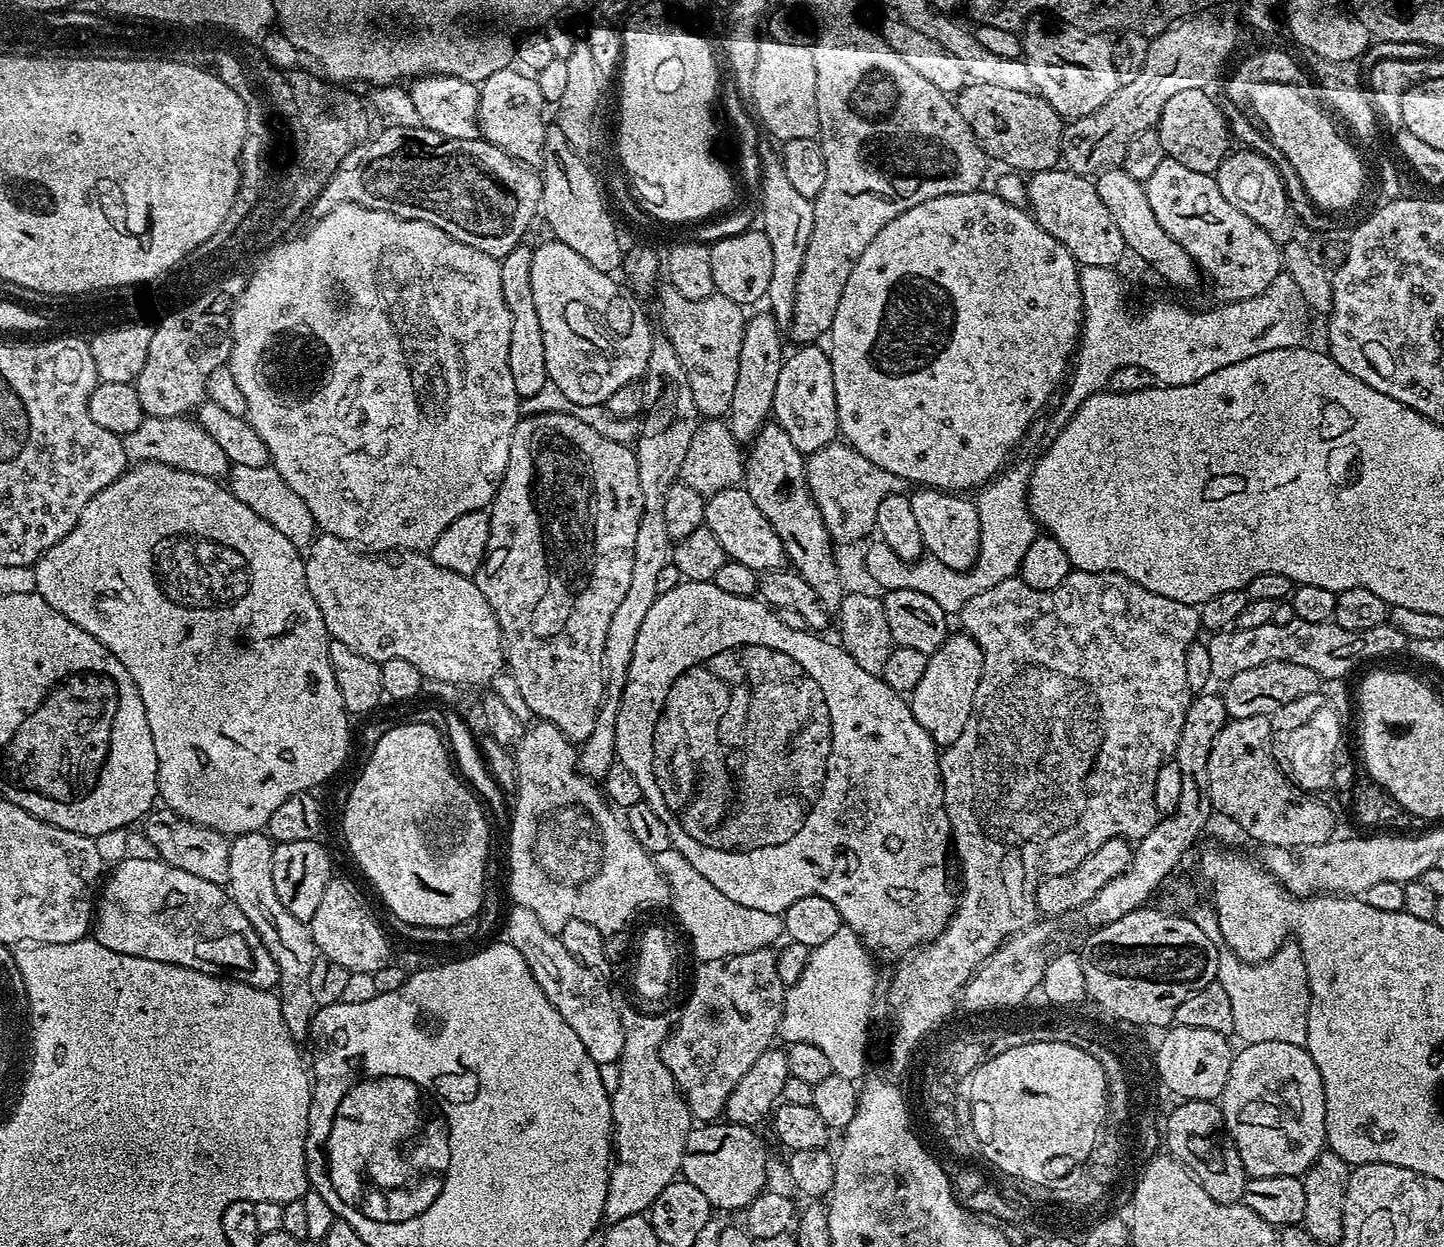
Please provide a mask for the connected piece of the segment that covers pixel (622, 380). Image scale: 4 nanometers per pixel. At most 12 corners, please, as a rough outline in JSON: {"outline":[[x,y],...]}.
{"outline":[[548,238],[528,268],[548,378],[607,405],[654,335],[637,297]]}

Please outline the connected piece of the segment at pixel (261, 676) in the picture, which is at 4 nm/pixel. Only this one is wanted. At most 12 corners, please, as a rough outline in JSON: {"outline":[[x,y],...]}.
{"outline":[[133,463],[34,567],[229,838],[350,714],[304,556]]}

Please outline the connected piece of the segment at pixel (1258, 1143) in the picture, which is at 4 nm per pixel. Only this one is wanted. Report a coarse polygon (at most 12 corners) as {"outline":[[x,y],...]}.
{"outline":[[1254,1042],[1218,1101],[1249,1177],[1303,1177],[1328,1139],[1307,1047]]}

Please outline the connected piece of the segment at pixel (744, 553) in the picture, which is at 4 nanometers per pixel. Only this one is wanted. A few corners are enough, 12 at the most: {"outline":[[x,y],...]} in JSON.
{"outline":[[742,486],[707,497],[704,522],[728,559],[757,574],[784,547]]}

